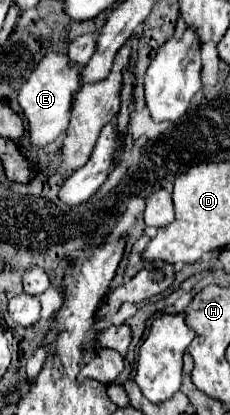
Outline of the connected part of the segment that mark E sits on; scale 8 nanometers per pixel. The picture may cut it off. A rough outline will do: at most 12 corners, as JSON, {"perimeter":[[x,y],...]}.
{"perimeter":[[49,52],[19,90],[33,146],[69,126],[83,66]]}

